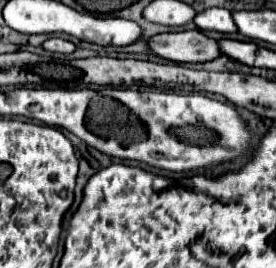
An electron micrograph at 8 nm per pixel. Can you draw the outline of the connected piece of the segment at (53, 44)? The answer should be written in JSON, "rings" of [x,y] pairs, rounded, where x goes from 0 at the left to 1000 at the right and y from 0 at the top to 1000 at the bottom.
{"rings":[[[174,142],[152,164],[152,179],[174,187],[174,194],[210,194],[210,201],[261,201],[275,187],[275,172],[254,149],[232,149],[232,142]]]}

